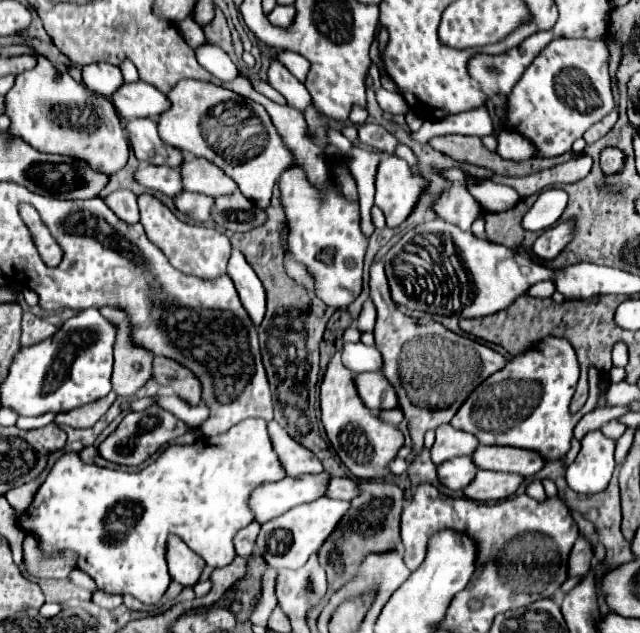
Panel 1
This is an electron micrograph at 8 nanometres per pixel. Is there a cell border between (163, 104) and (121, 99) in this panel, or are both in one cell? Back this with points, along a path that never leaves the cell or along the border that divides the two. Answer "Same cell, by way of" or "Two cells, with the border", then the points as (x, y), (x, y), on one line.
Same cell, by way of (135, 104)

